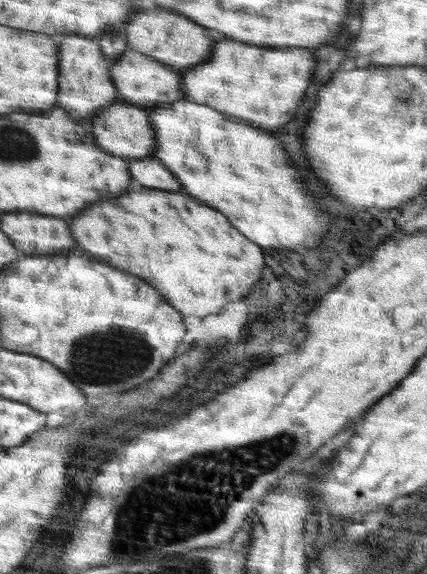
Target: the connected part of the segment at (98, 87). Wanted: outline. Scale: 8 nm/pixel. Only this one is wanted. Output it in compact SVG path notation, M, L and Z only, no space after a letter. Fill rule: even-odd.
M62 35L58 49L58 97L57 106L75 116L92 116L96 111L119 102L118 92L112 80L110 61L104 57L96 37Z

